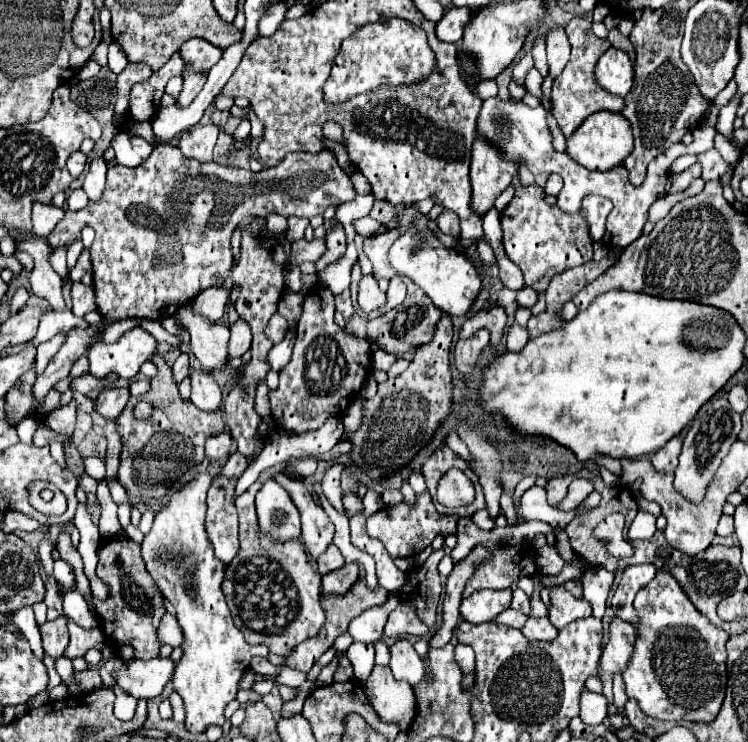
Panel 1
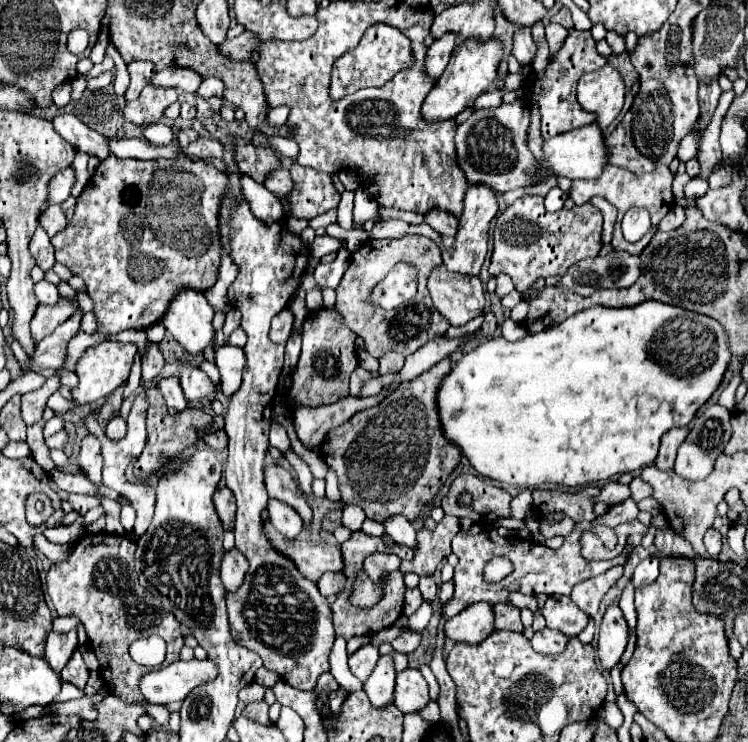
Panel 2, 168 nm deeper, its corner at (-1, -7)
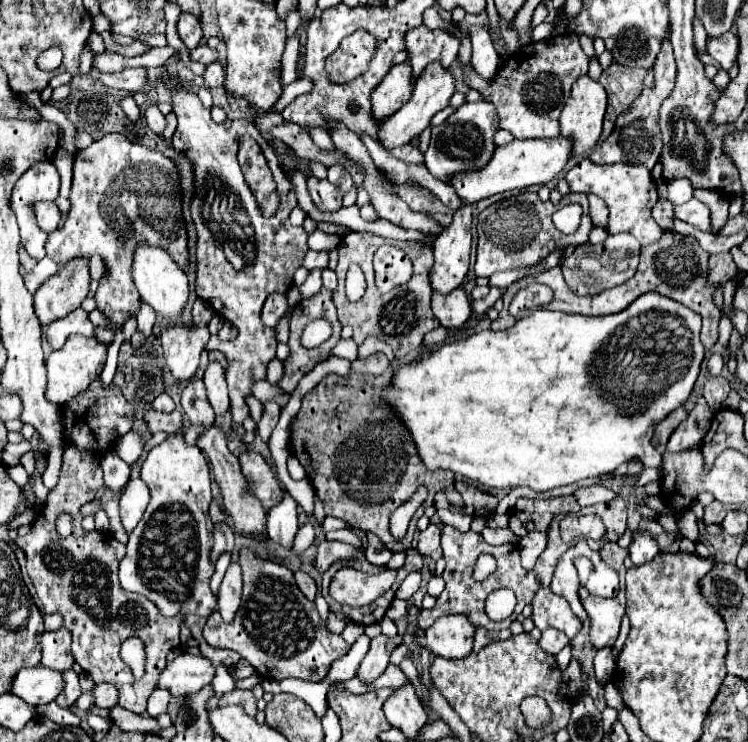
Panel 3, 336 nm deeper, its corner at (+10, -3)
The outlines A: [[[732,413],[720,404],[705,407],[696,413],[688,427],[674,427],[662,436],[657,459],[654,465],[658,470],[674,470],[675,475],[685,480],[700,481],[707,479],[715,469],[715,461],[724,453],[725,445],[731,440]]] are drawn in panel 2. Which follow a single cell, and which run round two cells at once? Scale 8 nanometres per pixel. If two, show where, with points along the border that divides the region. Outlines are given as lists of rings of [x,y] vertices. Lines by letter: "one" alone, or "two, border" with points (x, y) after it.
A: two, border (689, 426), (683, 442), (677, 448), (673, 465), (674, 469)

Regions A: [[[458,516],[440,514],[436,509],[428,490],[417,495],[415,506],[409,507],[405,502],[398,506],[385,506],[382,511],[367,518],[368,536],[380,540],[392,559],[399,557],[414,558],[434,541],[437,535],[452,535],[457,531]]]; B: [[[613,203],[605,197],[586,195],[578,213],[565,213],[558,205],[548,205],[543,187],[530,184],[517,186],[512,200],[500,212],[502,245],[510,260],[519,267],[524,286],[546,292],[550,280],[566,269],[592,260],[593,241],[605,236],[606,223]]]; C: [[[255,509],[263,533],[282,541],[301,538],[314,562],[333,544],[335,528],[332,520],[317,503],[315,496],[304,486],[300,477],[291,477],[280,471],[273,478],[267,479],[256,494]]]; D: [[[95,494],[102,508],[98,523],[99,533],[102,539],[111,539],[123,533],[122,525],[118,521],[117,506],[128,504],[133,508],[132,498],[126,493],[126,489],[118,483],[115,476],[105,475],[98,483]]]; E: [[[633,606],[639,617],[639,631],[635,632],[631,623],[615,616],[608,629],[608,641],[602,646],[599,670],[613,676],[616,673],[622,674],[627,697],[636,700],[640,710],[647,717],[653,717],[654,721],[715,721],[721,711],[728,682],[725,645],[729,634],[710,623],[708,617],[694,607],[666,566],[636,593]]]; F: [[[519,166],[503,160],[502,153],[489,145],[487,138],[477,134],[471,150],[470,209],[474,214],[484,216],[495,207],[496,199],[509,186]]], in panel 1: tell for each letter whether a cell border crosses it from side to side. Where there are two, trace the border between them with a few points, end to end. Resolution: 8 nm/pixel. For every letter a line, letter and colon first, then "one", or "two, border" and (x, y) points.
A: one
B: two, border (582, 209), (584, 218), (588, 223), (588, 232), (593, 240)
C: two, border (272, 478), (289, 494), (300, 515), (301, 537)
D: two, border (101, 481), (106, 484), (111, 499), (117, 505)
E: two, border (636, 632), (633, 650), (623, 671), (620, 673)
F: one

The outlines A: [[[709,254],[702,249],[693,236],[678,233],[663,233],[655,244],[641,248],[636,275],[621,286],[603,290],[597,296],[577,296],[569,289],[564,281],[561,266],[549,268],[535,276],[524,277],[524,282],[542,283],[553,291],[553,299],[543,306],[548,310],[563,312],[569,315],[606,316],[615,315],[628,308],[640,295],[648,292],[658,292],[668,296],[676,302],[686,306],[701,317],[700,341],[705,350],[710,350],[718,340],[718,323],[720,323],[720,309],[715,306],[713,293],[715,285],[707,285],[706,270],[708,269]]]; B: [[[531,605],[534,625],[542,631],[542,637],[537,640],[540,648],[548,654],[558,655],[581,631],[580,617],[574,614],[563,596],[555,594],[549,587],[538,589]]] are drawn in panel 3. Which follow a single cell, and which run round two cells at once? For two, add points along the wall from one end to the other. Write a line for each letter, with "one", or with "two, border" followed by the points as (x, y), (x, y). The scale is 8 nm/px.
A: one
B: two, border (542, 631), (546, 628), (554, 628), (570, 639)

